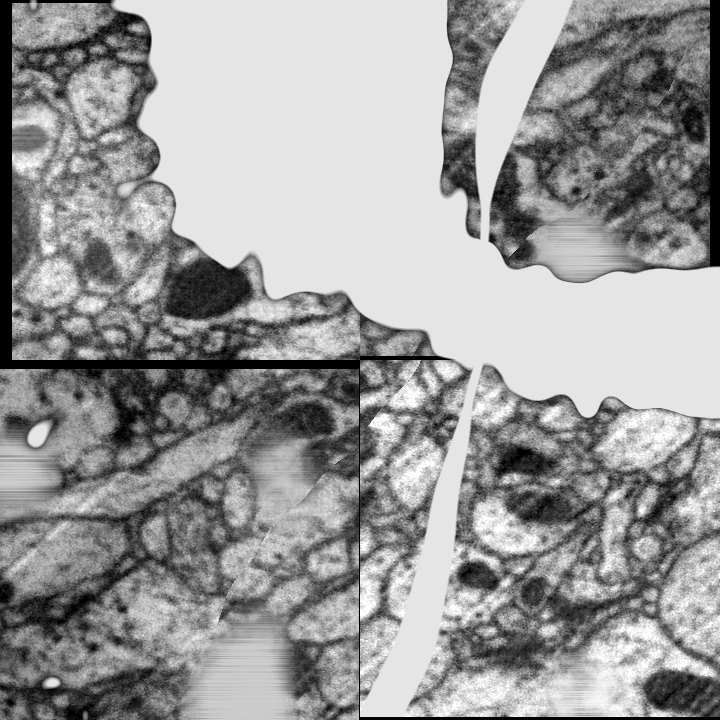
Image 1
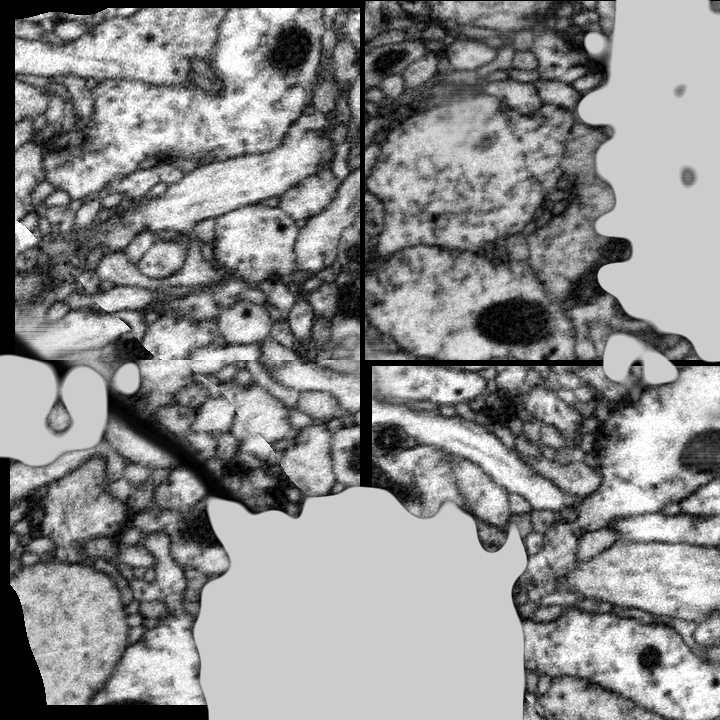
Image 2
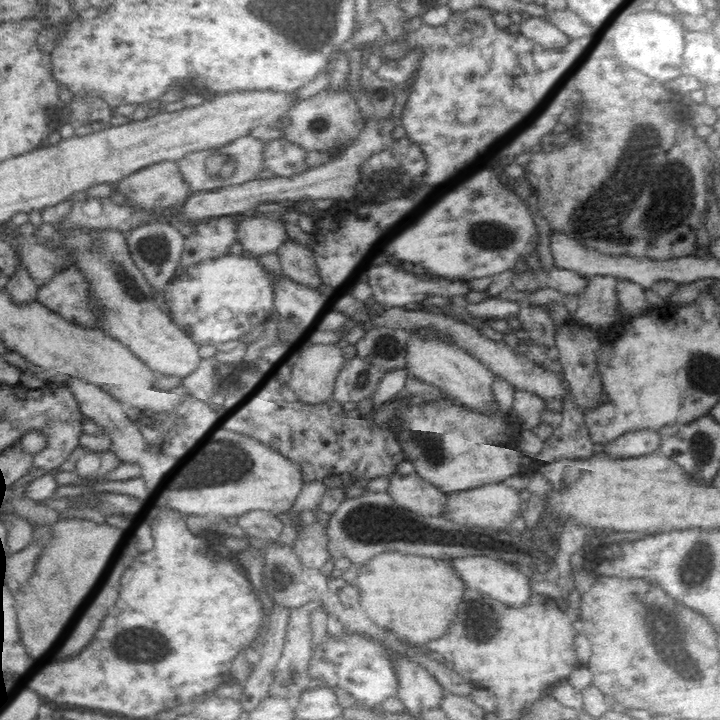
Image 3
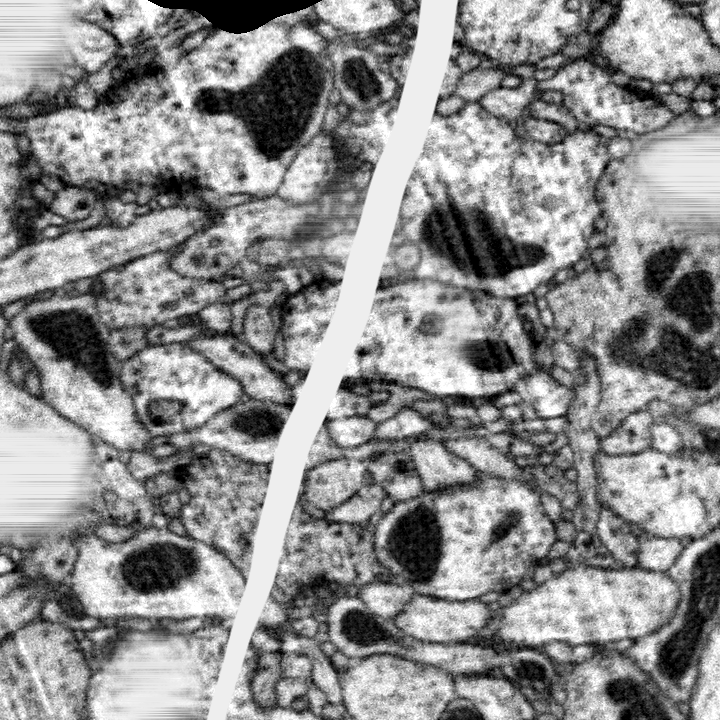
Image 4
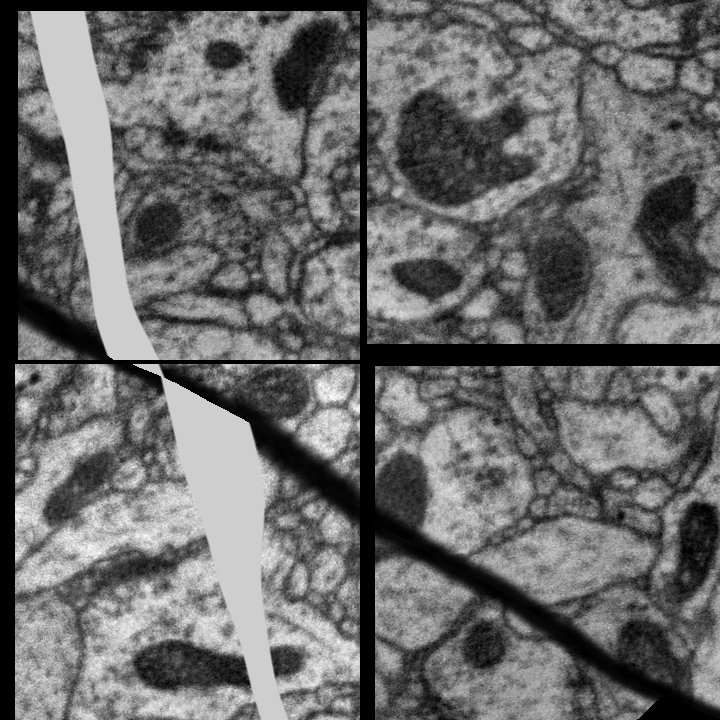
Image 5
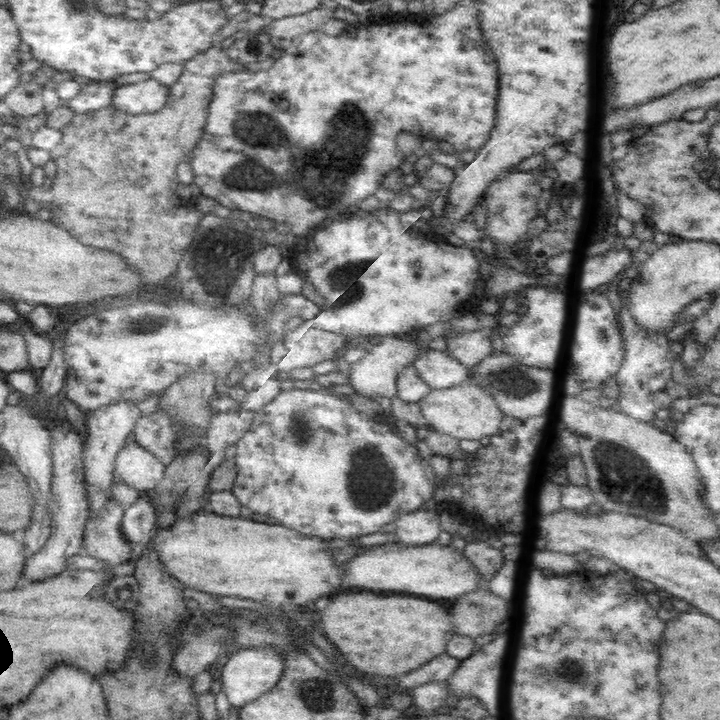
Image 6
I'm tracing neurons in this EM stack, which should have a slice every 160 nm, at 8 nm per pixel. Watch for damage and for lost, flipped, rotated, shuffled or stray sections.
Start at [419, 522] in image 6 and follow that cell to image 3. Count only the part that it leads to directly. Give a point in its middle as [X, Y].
[411, 492]

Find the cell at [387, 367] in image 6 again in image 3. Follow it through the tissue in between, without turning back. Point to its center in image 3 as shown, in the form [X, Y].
[438, 363]

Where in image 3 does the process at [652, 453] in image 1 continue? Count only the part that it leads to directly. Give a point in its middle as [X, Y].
[104, 370]

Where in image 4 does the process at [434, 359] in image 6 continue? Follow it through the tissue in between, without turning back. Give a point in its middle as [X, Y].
[349, 433]

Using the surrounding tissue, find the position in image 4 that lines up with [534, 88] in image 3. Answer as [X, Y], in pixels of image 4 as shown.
[534, 186]

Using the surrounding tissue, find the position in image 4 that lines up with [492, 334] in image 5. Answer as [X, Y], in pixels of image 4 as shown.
[522, 407]

